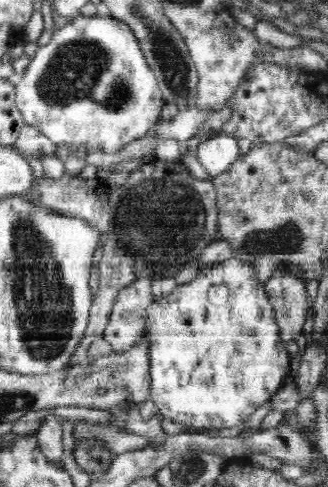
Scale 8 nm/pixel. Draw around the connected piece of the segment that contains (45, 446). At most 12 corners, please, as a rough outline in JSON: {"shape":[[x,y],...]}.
{"shape":[[50,415],[37,430],[41,453],[63,467],[64,419]]}

